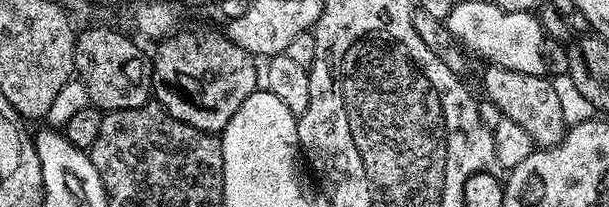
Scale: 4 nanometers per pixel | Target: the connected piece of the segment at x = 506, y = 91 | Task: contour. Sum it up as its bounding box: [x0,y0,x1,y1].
[484,66,567,148]

